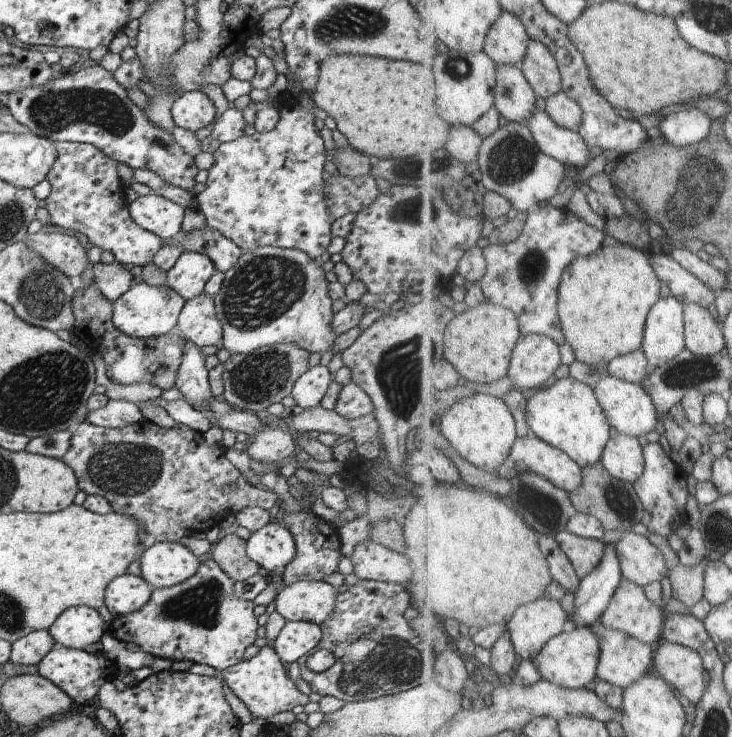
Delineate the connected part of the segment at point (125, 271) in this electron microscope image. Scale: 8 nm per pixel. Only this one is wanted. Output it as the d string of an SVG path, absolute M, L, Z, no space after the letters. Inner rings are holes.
M118 262L96 263L93 266L93 282L108 300L117 301L133 284L130 269Z

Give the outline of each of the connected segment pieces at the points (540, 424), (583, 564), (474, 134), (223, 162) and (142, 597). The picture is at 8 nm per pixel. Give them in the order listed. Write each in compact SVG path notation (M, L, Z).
M564 377L549 388L539 389L529 400L527 418L534 434L571 454L572 458L575 458L583 467L602 463L606 449L617 433L596 388L592 388L592 386L588 386L588 384L573 377Z
M570 530L562 531L555 537L575 562L583 579L590 576L607 556L607 544L603 540L588 538Z
M455 125L447 148L457 159L474 163L480 160L485 142L486 137L476 128L468 125Z
M286 90L278 122L270 132L244 134L236 140L220 143L213 153L206 189L196 198L195 207L204 214L206 224L219 230L242 251L270 245L303 250L310 258L320 259L333 238L330 226L336 219L327 212L327 204L323 204L324 164L329 154L314 125L314 119L313 110L302 106L296 96Z
M128 572L110 581L105 592L105 604L113 616L140 610L148 602L153 587L138 576Z

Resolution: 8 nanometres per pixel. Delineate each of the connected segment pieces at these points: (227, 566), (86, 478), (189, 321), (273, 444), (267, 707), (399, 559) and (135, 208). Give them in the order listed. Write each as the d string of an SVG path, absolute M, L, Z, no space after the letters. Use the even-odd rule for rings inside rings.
M235 533L224 536L212 546L211 557L218 562L234 582L243 581L258 573L260 566L248 558L246 541Z
M143 418L122 428L107 429L85 420L71 430L68 450L60 459L74 471L77 485L87 495L106 497L114 512L129 516L140 524L139 539L147 548L162 541L178 543L189 534L208 531L230 514L234 515L246 507L262 507L268 511L274 506L277 494L268 488L250 484L228 460L225 451L221 444L206 444L203 433L188 425L179 424L178 428L164 429ZM226 484L238 488L227 493L224 491Z
M203 292L187 300L175 332L200 349L204 346L222 346L223 326L216 316L214 298Z
M266 428L255 434L247 454L256 462L271 465L295 454L294 440L292 435L281 428Z
M268 645L259 648L256 656L242 659L240 662L221 670L228 688L244 702L251 712L252 718L270 718L278 712L292 710L298 704L306 705L310 701L308 695L296 688L282 665L278 653Z
M370 539L360 541L349 557L353 573L360 579L384 581L406 586L413 570L404 554L393 551Z
M156 193L138 195L128 203L128 208L138 226L155 234L162 241L170 240L182 230L185 209Z

